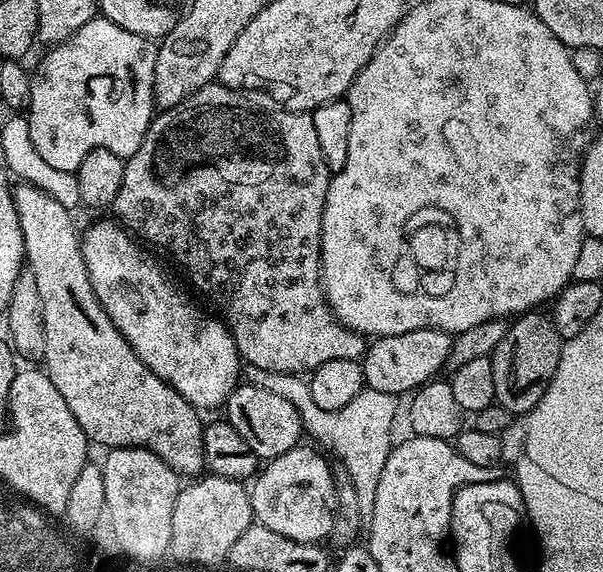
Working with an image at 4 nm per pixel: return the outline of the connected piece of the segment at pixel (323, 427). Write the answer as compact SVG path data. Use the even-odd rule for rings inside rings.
M246 364L243 377L248 384L265 388L295 405L308 438L318 439L329 446L337 454L336 462L339 466L347 469L347 477L351 477L351 485L355 485L355 494L359 497L359 509L363 513L372 512L375 493L379 490L379 477L383 477L383 465L387 465L387 457L395 443L393 414L397 411L398 396L366 387L357 394L355 401L343 405L343 409L328 411L319 409L319 405L311 401L309 382L301 375L279 374Z

